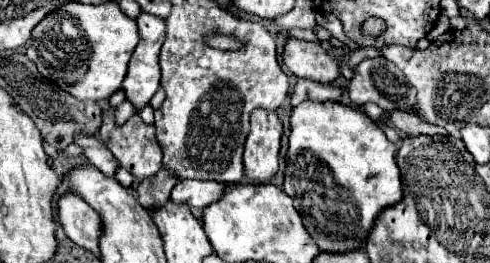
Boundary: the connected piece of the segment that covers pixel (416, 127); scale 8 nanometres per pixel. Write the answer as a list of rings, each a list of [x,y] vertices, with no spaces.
[[[394,110],[389,114],[390,122],[398,129],[399,134],[402,137],[409,135],[417,136],[421,134],[428,135],[444,135],[449,136],[450,134],[434,124],[429,124],[419,120],[413,113],[404,112],[403,110]]]

